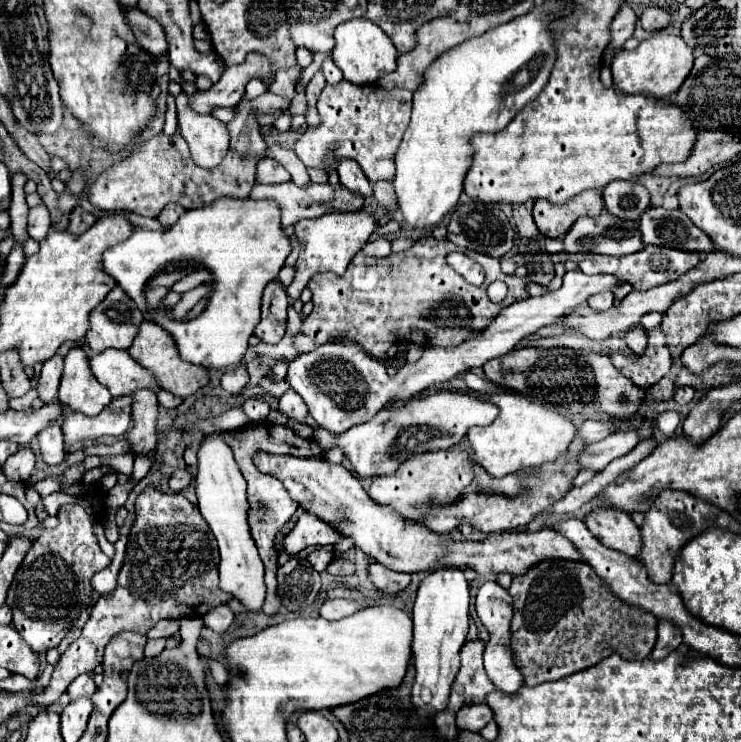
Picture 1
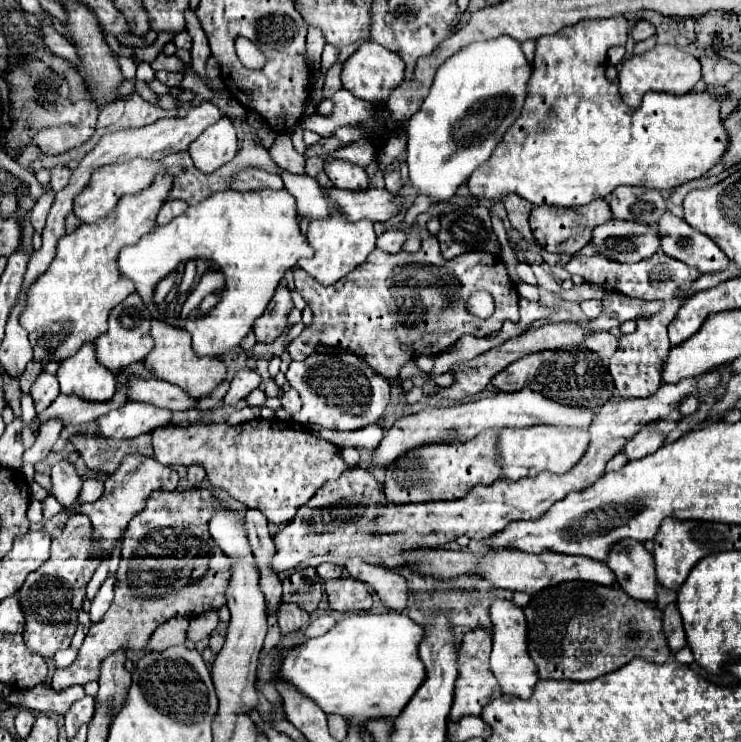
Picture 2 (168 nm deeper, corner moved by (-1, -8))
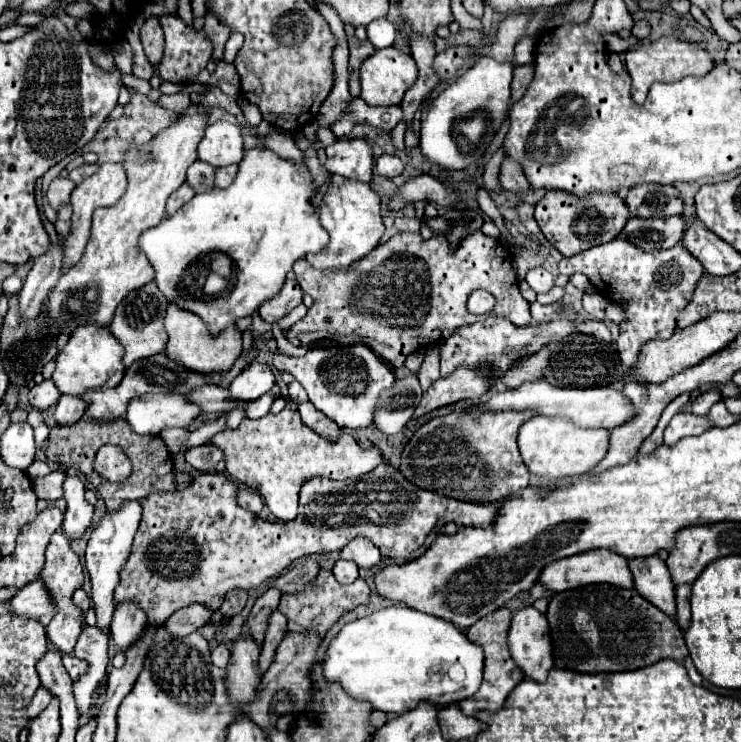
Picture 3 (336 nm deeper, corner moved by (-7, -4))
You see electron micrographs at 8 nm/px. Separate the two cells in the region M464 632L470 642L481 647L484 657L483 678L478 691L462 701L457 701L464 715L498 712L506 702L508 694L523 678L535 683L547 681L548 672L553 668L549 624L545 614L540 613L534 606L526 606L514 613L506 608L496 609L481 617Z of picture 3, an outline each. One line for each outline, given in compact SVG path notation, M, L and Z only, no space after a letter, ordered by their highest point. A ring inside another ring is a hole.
M534 606L516 610L509 622L507 645L511 659L517 668L521 669L524 678L535 681L535 683L547 681L548 672L553 668L553 655L549 624L545 614L540 613Z
M506 608L496 609L489 615L481 617L471 628L464 631L470 642L481 647L484 657L483 678L478 691L462 701L457 701L464 715L476 716L480 712L498 712L506 702L508 694L524 678L521 669L517 668L508 651L507 636L512 614Z

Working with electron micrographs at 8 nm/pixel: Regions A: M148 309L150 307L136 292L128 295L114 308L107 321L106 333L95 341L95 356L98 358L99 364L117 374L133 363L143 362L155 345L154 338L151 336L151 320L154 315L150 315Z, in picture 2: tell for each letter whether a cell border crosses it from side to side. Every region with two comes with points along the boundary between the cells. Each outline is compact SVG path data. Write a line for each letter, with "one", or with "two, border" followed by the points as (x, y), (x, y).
A: one

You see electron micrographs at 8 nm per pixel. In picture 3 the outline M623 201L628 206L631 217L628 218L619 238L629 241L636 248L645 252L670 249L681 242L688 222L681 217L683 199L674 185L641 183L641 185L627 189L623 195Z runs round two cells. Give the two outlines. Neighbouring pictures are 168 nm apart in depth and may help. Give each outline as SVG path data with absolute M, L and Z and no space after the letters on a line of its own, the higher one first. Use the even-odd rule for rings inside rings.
M641 183L627 189L623 201L636 218L667 218L683 213L683 199L674 185Z
M631 216L618 237L645 252L665 250L681 242L687 224L681 216L648 219Z

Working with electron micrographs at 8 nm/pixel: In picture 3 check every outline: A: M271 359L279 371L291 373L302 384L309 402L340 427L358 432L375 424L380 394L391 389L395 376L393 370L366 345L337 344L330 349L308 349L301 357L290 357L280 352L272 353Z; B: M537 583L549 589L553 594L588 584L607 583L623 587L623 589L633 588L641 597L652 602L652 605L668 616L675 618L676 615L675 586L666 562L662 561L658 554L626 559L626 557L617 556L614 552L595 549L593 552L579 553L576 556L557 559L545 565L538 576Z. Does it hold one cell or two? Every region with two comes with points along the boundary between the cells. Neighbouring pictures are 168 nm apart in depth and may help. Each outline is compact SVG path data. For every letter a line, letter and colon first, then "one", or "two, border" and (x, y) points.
A: one
B: two, border (628, 559), (627, 566), (631, 573), (633, 588)

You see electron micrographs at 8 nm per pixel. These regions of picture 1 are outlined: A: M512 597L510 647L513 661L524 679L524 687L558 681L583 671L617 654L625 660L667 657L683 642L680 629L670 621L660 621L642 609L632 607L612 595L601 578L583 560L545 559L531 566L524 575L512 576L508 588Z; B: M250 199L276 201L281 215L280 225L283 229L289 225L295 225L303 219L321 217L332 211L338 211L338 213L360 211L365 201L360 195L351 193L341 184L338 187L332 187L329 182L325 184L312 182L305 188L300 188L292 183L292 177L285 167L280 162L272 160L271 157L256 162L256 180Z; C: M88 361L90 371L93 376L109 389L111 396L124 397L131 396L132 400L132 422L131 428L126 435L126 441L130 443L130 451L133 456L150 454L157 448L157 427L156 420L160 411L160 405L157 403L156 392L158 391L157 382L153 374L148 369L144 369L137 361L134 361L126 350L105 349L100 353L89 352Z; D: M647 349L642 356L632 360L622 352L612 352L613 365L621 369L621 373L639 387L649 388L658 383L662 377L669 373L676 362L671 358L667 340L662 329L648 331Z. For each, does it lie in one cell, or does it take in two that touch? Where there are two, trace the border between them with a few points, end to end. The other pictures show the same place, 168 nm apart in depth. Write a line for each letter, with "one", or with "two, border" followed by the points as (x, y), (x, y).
A: two, border (658, 622), (655, 643), (648, 657)
B: two, border (291, 182), (273, 183), (255, 183)
C: two, border (155, 392), (144, 387), (138, 388), (129, 395)
D: one

